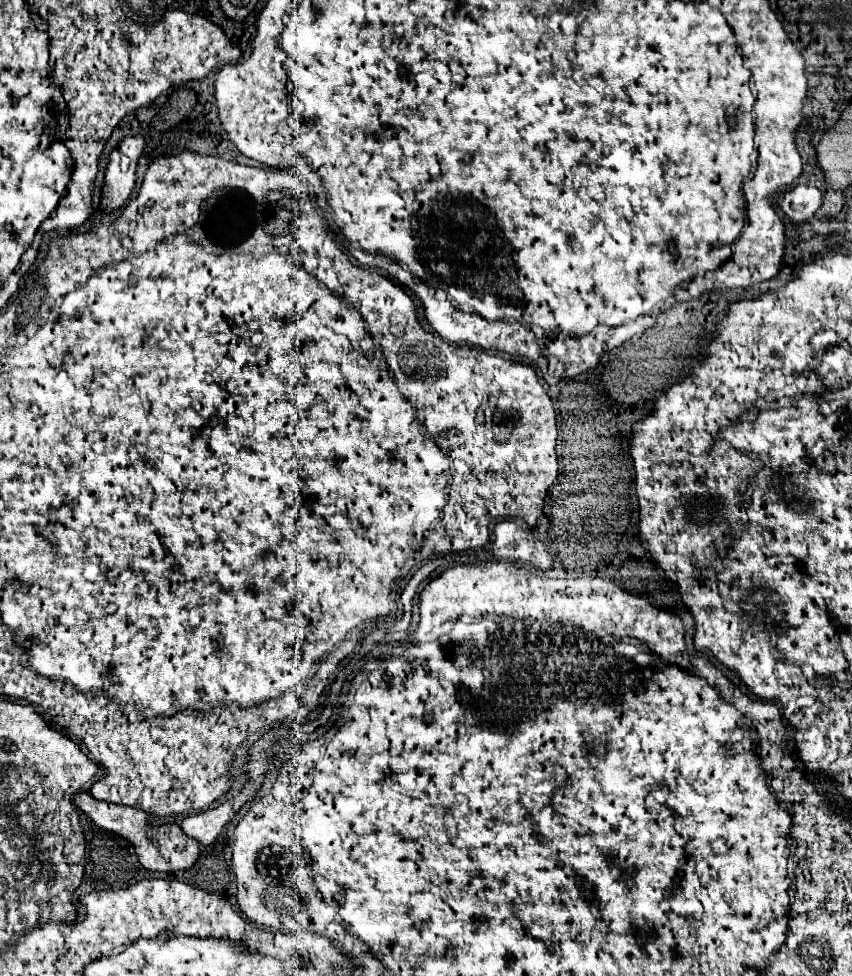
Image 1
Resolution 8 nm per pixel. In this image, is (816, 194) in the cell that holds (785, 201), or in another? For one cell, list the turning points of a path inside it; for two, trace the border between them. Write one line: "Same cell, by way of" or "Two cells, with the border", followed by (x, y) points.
Same cell, by way of (789, 196)

